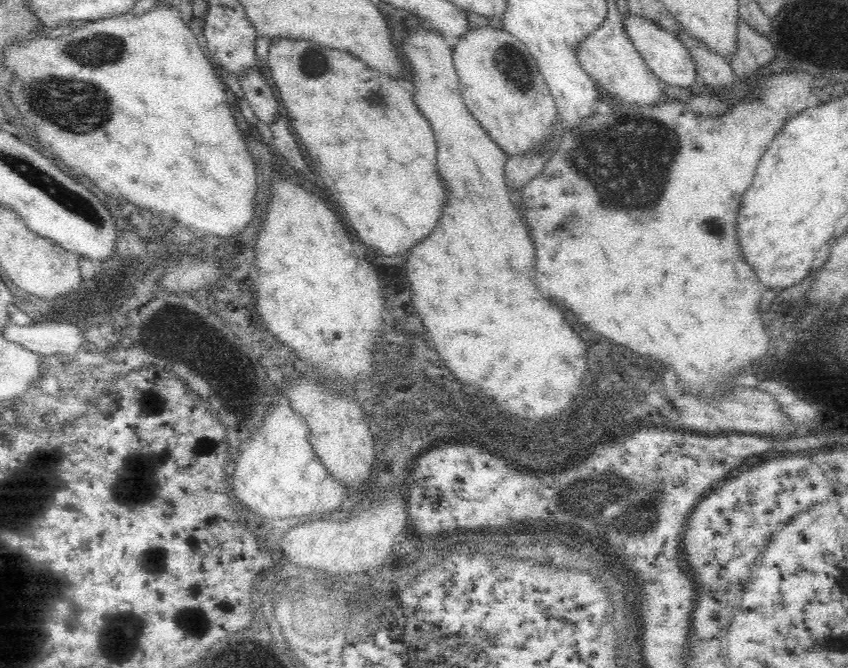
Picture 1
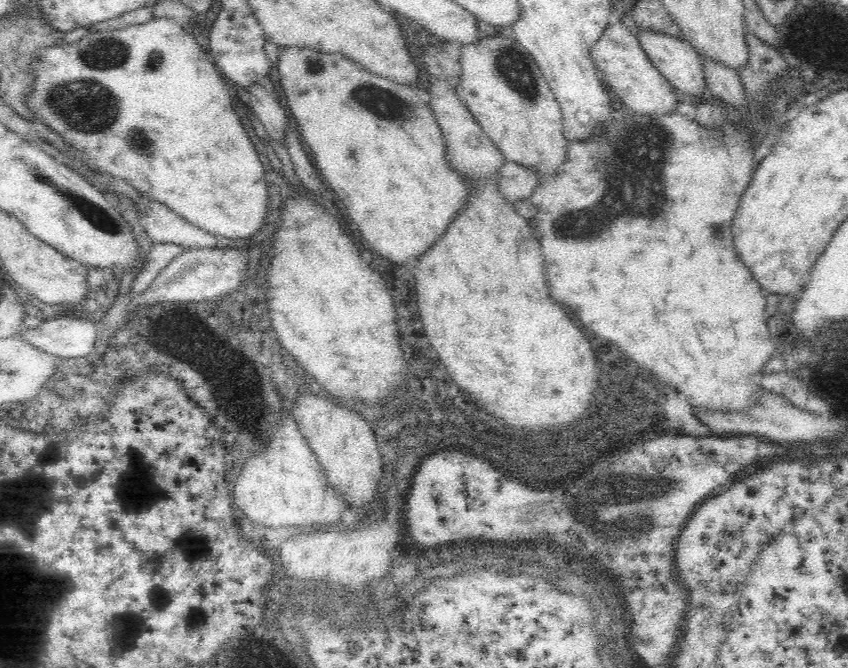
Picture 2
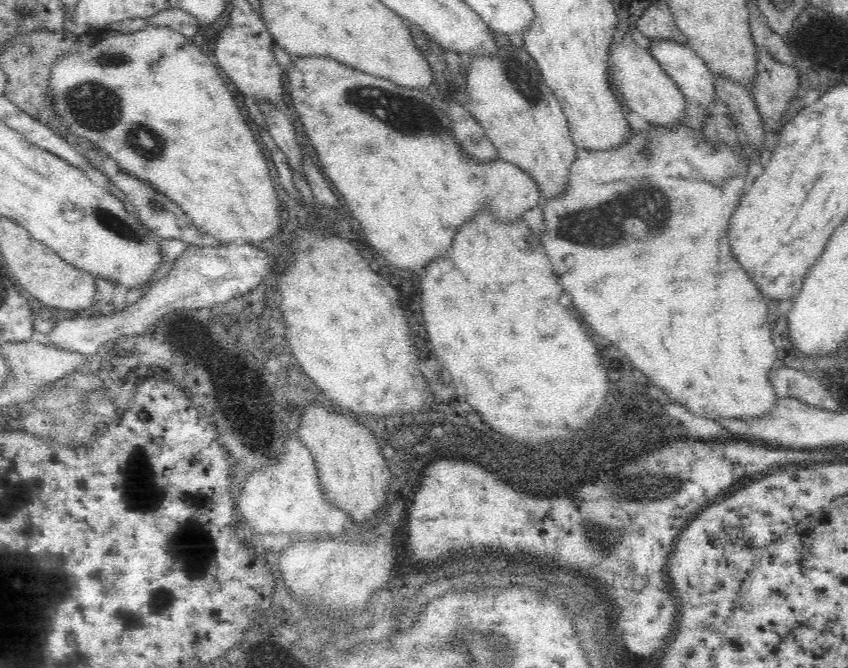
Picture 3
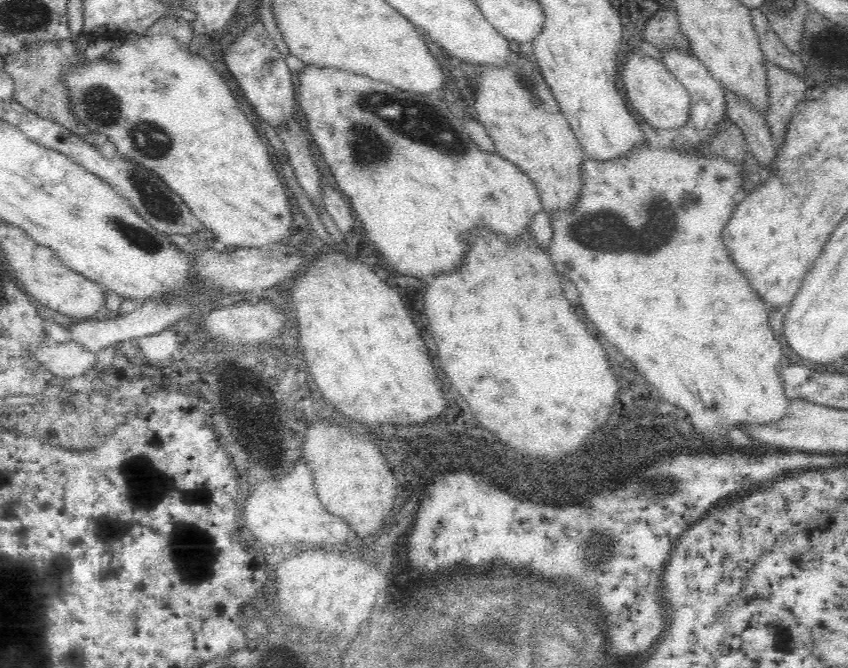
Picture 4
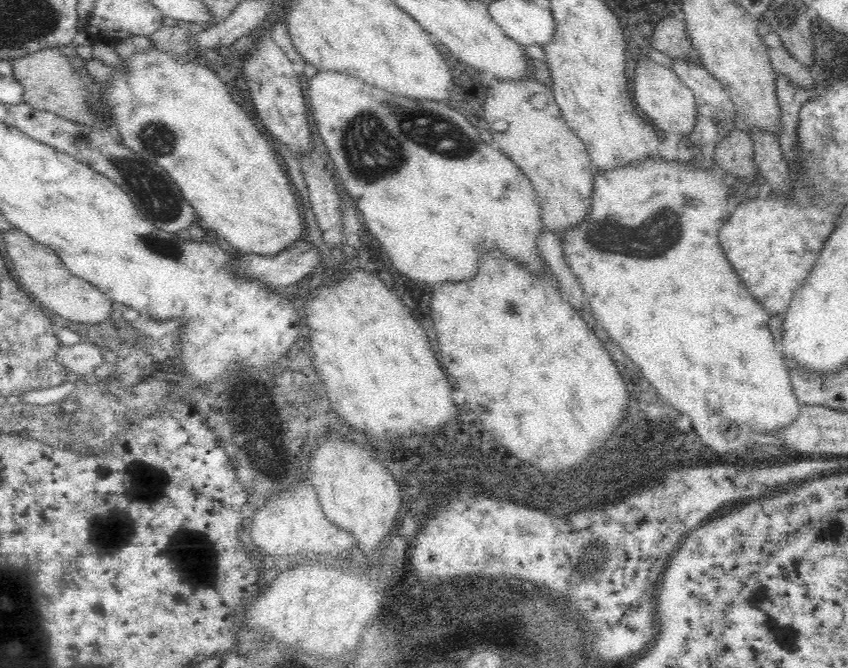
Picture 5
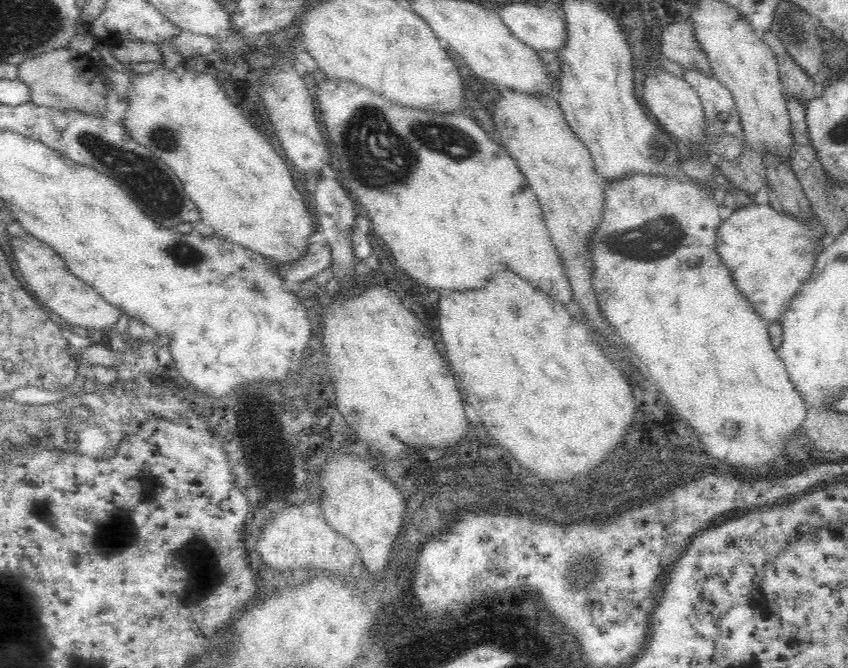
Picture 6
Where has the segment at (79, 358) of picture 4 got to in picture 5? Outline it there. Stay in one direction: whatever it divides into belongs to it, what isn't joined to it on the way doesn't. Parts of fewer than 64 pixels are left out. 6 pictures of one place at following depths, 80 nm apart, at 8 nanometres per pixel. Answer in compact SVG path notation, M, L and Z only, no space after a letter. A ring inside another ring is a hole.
M82 340L72 346L62 346L57 352L57 359L63 364L71 376L90 376L94 368L104 364L102 348L90 341Z

